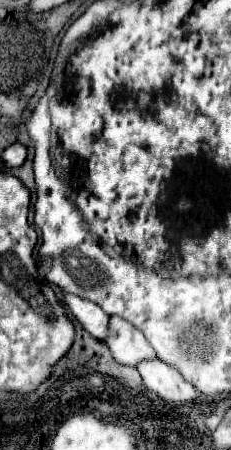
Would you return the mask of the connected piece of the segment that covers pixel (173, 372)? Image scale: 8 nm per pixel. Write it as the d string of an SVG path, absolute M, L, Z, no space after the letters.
M147 359L137 365L145 387L165 401L193 401L197 399L197 389L183 379L179 369L161 361L161 359Z

